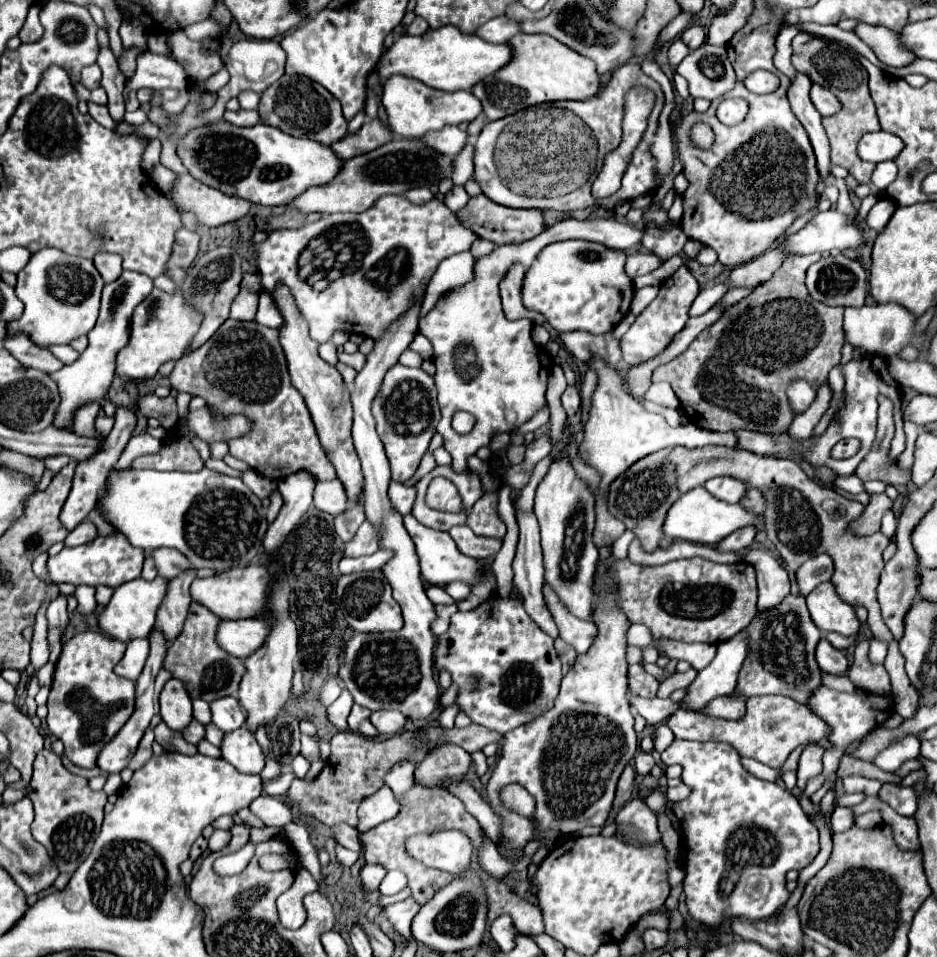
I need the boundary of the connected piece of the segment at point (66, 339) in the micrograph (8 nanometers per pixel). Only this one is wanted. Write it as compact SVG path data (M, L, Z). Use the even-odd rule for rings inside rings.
M42 249L34 253L28 265L18 273L16 295L24 303L24 313L20 319L6 323L6 335L26 333L32 343L42 349L68 345L94 327L102 287L104 279L90 259L74 257L58 249Z

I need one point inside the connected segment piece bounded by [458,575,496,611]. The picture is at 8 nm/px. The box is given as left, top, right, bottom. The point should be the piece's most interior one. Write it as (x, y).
(479, 594)

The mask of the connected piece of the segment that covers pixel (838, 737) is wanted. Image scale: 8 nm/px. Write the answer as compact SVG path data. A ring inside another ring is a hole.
M826 685L818 687L806 707L816 713L820 719L824 719L830 727L830 743L832 749L826 749L824 753L824 777L832 775L836 771L836 763L840 763L840 757L846 753L846 747L858 739L862 739L866 733L870 733L872 729L880 727L892 713L894 713L894 701L892 695L878 695L878 693L870 693L866 689L858 689L856 693L842 693L836 689L830 689Z

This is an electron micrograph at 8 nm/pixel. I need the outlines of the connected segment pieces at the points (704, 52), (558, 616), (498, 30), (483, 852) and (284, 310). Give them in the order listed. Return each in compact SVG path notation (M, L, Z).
M704 43L684 57L676 69L690 85L692 97L716 99L726 95L736 85L736 73L728 61L726 47Z
M544 583L542 589L544 589L542 593L544 593L546 607L548 607L548 611L552 613L554 621L556 621L556 625L558 625L560 637L562 637L566 643L570 643L570 645L576 649L578 655L584 653L584 651L588 651L588 647L592 645L592 639L596 637L596 625L594 625L592 621L584 621L584 619L574 617L574 615L564 607L564 603L560 603L558 595L554 593L554 589L552 589L548 583Z
M506 15L490 19L488 23L484 23L484 27L478 27L478 31L476 31L476 35L480 35L482 39L488 39L490 43L506 43L508 39L512 39L518 33L522 33L520 23Z
M484 835L484 843L482 843L482 847L478 849L478 853L480 853L480 863L482 863L482 867L484 867L490 875L494 875L494 877L498 877L498 879L506 877L506 875L514 869L510 861L506 861L504 857L500 857L496 845L494 845L486 835Z
M276 285L272 291L272 299L280 313L284 315L284 325L278 329L280 333L280 345L284 349L286 361L288 361L288 371L292 377L292 385L300 391L300 395L306 401L306 407L314 419L318 437L322 447L328 451L328 459L336 467L338 479L348 487L348 499L356 501L356 495L362 491L362 471L360 471L360 459L354 451L352 443L352 405L348 403L348 389L344 385L342 375L336 371L336 367L328 365L320 355L318 355L318 343L310 339L308 335L308 323L302 317L290 289L286 285Z

